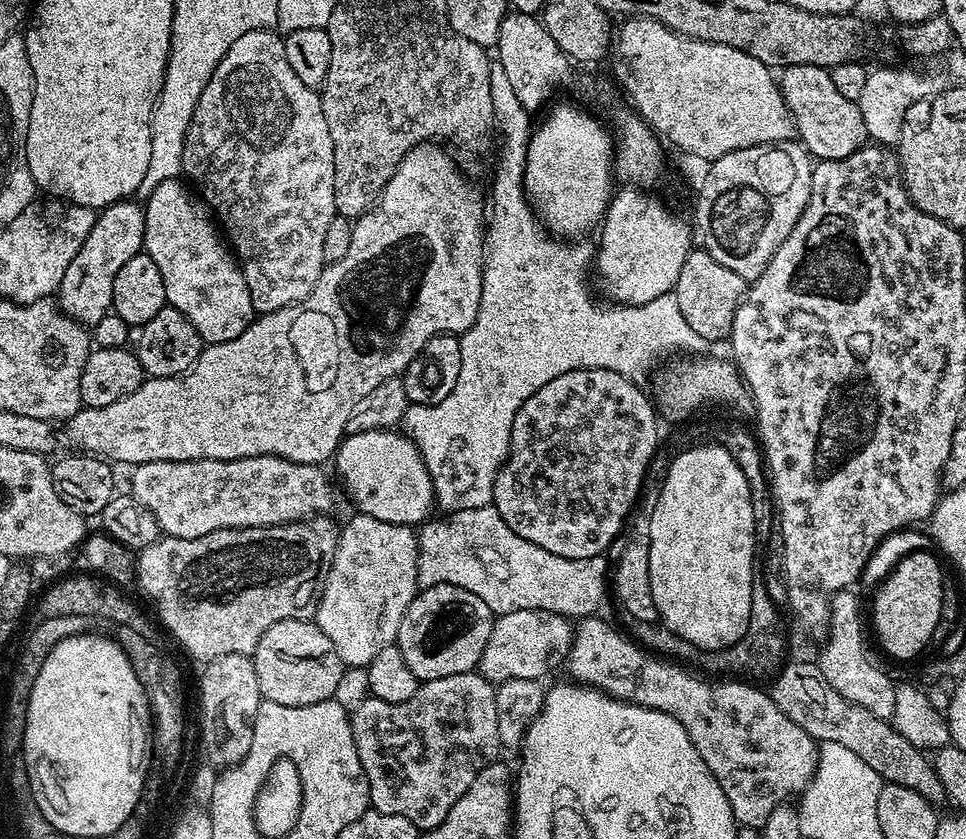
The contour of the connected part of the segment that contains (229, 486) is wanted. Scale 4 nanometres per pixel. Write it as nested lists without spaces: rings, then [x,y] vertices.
[[[251,456],[237,460],[163,460],[162,462],[146,462],[137,464],[131,469],[132,490],[130,496],[146,510],[154,514],[161,533],[164,536],[177,536],[178,538],[200,538],[202,534],[210,534],[214,530],[223,528],[265,528],[271,524],[290,524],[293,520],[307,517],[309,514],[328,514],[332,508],[332,488],[324,477],[323,467],[315,464],[299,464],[284,460],[280,456]]]

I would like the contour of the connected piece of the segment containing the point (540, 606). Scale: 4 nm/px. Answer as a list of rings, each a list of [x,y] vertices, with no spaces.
[[[491,506],[474,510],[458,510],[441,515],[441,520],[429,519],[419,529],[418,547],[420,553],[416,559],[418,566],[417,585],[449,584],[462,586],[462,590],[470,590],[494,614],[517,612],[518,610],[534,610],[535,612],[559,612],[561,616],[588,616],[600,608],[604,600],[604,588],[610,584],[610,564],[604,556],[595,556],[585,560],[558,558],[550,554],[550,550],[542,550],[542,546],[534,546],[534,542],[526,542],[526,538],[518,538],[506,522]]]

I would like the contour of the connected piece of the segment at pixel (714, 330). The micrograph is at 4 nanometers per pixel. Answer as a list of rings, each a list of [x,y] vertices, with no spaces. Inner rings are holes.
[[[693,250],[689,252],[686,262],[682,262],[682,274],[678,274],[678,282],[674,295],[678,302],[678,310],[682,310],[682,318],[705,342],[712,340],[727,341],[732,334],[734,314],[740,301],[744,299],[746,282],[742,274],[734,274],[717,262],[709,252]]]

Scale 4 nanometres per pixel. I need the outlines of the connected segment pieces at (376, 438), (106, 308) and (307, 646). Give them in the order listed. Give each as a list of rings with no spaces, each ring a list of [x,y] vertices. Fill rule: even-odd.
[[[375,428],[369,432],[345,435],[336,450],[335,464],[344,475],[344,488],[356,503],[357,513],[391,524],[420,526],[425,523],[428,507],[434,504],[432,480],[416,443],[408,439],[403,431]]]
[[[132,198],[119,200],[103,209],[90,234],[86,234],[86,242],[82,242],[78,254],[74,254],[74,262],[66,266],[66,274],[58,289],[58,307],[65,316],[79,324],[94,326],[112,311],[114,274],[118,274],[118,270],[143,249],[142,208],[134,201]]]
[[[312,620],[274,622],[274,626],[262,634],[251,661],[258,674],[261,697],[270,702],[278,702],[278,706],[314,706],[323,700],[333,699],[346,667],[336,652],[334,642],[330,642],[330,638],[326,638],[326,634],[322,634],[322,630]]]

